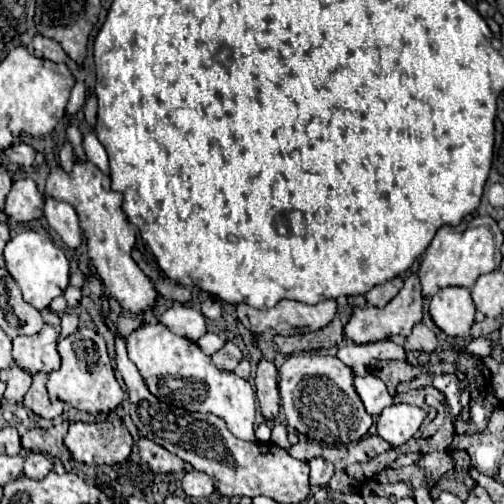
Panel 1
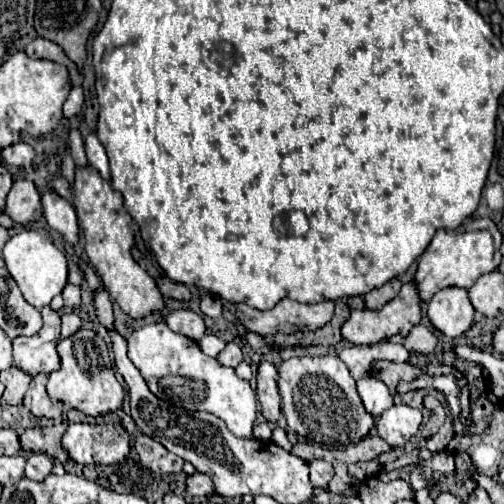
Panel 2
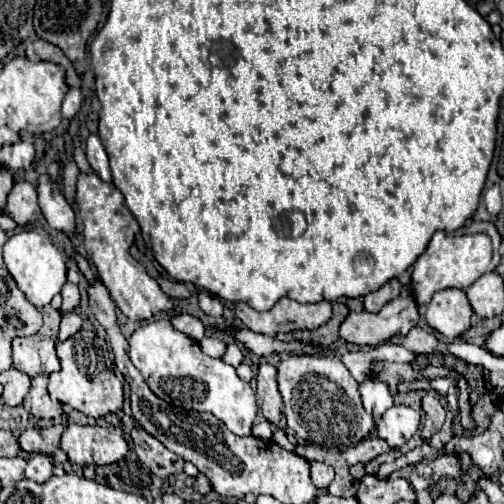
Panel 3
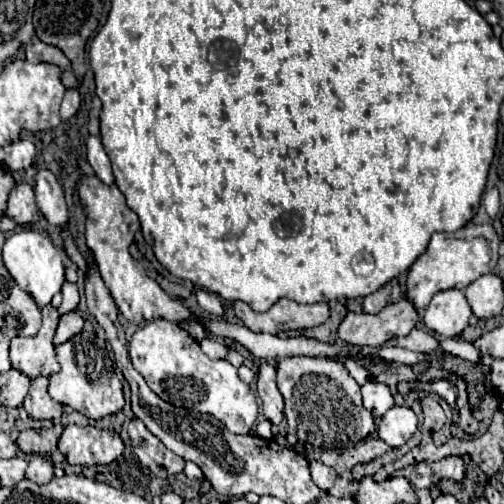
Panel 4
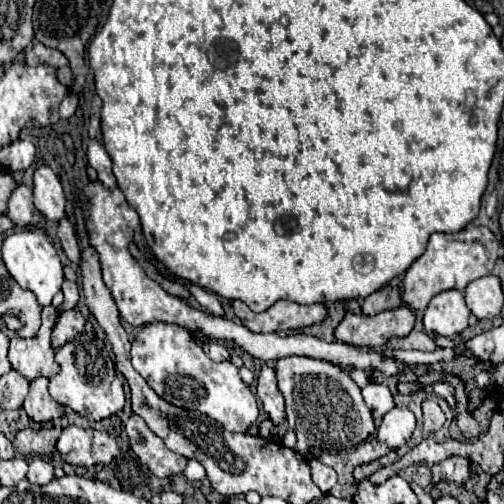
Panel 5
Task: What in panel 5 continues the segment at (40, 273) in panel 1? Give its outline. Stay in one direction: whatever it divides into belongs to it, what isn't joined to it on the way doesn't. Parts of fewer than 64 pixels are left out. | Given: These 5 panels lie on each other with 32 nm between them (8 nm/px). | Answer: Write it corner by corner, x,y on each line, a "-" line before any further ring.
31,228
6,236
2,246
2,258
10,276
20,284
20,288
34,292
40,306
48,306
52,302
52,296
60,292
60,286
64,282
62,262
52,244
52,239
46,234

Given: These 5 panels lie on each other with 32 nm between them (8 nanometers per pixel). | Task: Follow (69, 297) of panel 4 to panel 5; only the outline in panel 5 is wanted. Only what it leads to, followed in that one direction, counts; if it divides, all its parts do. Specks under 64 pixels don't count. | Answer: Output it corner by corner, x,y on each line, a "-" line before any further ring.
66,280
66,282
62,284
62,292
64,292
64,302
62,302
62,306
60,306
58,310
60,310
60,312
74,310
76,304
78,304
78,286
76,286
76,282

